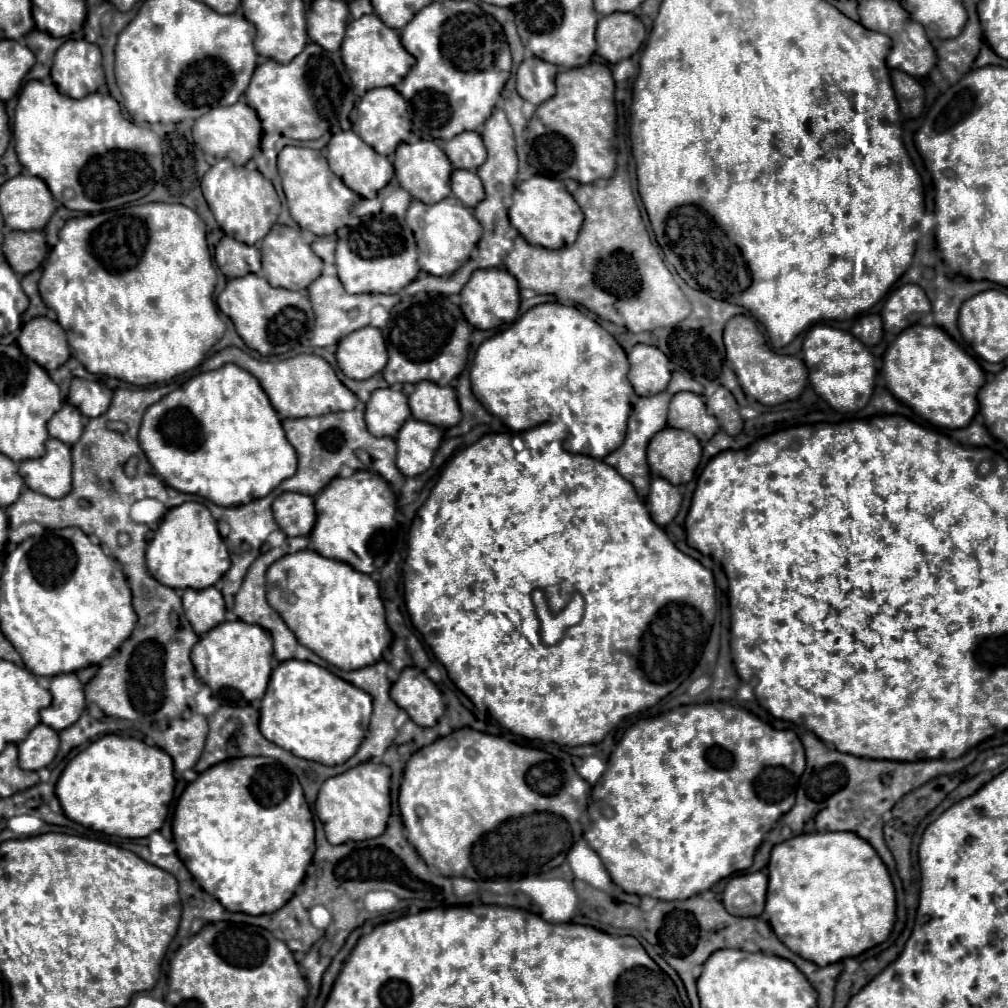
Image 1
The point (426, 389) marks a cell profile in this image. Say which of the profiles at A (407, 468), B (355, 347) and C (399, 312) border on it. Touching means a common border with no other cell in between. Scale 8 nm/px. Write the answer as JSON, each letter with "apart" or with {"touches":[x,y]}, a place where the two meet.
{"A":{"touches":[427,422]},"B":"apart","C":{"touches":[432,382]}}

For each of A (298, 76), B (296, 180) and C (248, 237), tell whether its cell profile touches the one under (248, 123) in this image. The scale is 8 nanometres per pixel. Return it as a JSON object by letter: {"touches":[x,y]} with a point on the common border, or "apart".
{"A":{"touches":[254,110]},"B":"apart","C":{"touches":[233,162]}}

